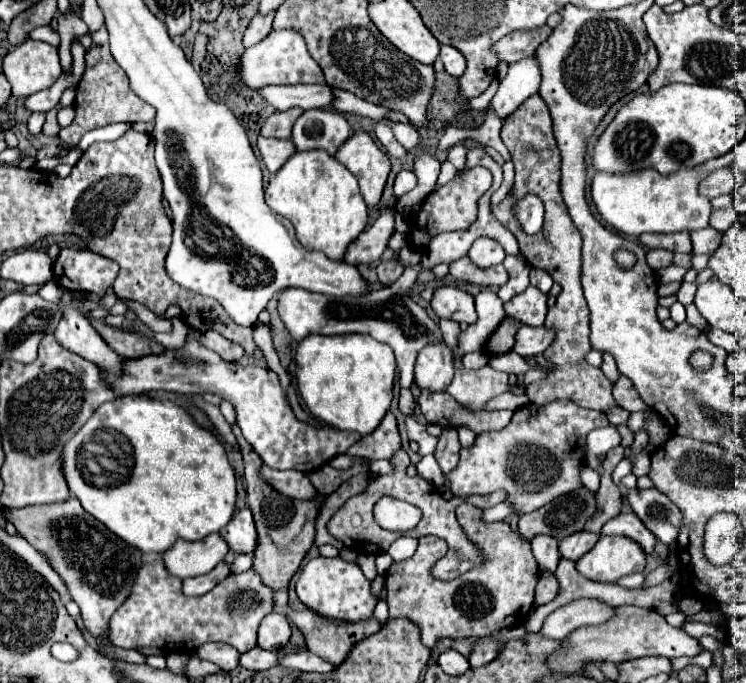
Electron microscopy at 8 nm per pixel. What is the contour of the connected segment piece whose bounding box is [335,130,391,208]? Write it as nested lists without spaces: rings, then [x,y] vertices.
[[[357,130],[339,146],[335,158],[357,176],[361,194],[367,206],[373,208],[379,202],[387,176],[391,172],[387,154],[365,130]]]

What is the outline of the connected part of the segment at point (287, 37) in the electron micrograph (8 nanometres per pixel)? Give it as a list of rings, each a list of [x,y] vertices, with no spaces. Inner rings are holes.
[[[273,30],[269,38],[261,40],[257,46],[245,50],[241,58],[241,80],[251,88],[263,88],[267,84],[323,84],[319,64],[307,52],[305,40],[297,30]]]

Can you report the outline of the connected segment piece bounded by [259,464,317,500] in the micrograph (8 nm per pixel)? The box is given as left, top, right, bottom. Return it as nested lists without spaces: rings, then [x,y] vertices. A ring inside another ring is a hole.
[[[263,464],[259,476],[283,496],[299,500],[313,500],[317,496],[317,490],[311,486],[309,478],[299,470],[273,470]]]

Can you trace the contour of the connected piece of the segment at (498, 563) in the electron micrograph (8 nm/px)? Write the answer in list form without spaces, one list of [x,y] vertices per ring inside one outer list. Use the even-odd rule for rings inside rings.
[[[463,502],[456,518],[464,530],[473,530],[473,544],[481,550],[483,562],[473,568],[473,580],[437,580],[431,568],[447,554],[447,542],[437,536],[419,538],[417,552],[403,562],[391,564],[385,574],[389,618],[413,618],[421,628],[425,646],[435,646],[441,638],[479,638],[505,626],[525,624],[533,610],[539,566],[531,554],[529,540],[513,532],[505,522],[481,522],[481,510]]]

